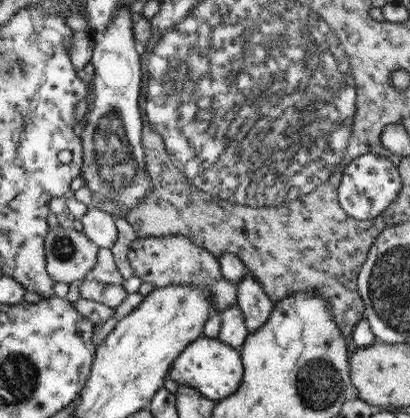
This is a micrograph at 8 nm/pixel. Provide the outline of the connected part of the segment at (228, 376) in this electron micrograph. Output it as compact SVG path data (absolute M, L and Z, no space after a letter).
M201 337L187 346L176 360L169 375L179 384L187 384L195 388L201 395L214 402L229 398L240 389L244 381L244 363L241 351L229 344L221 343L217 338Z

